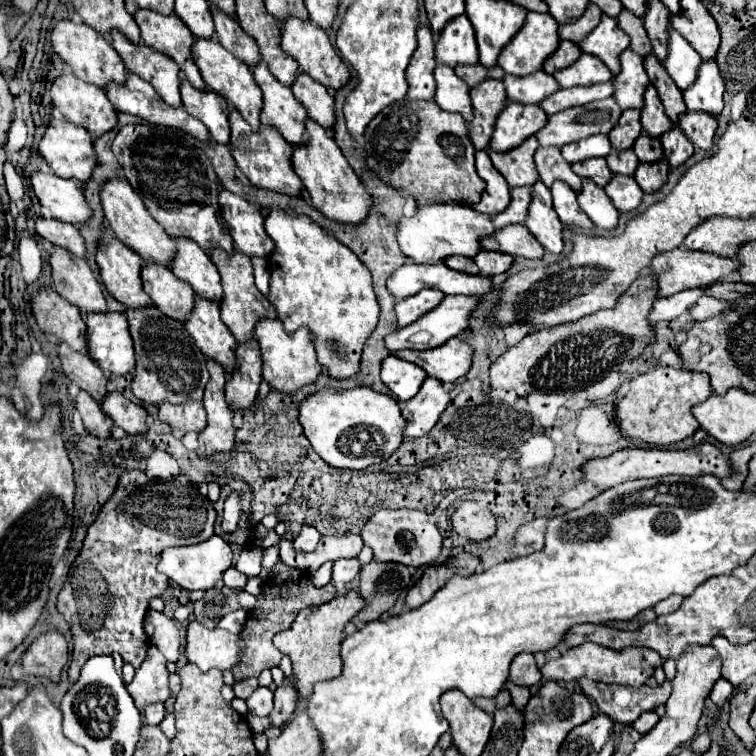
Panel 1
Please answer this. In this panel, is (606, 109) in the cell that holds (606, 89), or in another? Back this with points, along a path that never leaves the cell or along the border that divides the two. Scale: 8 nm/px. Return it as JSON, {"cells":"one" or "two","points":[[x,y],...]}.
{"cells":"two","points":[[547,115],[554,114],[558,111],[563,111],[564,109],[569,109],[570,107],[587,105],[588,103],[592,103],[592,101],[611,98]]}

